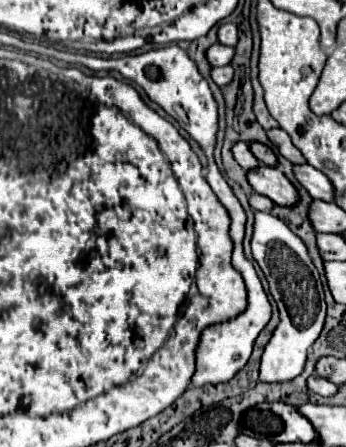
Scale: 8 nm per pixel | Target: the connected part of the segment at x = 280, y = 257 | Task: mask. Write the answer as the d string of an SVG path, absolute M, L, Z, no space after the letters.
M258 210L254 212L254 232L252 232L250 248L254 260L260 264L270 284L270 294L280 310L280 322L262 354L260 380L286 382L302 372L306 362L306 352L316 342L324 326L326 302L324 302L320 274L314 268L304 242L270 212L258 212Z

